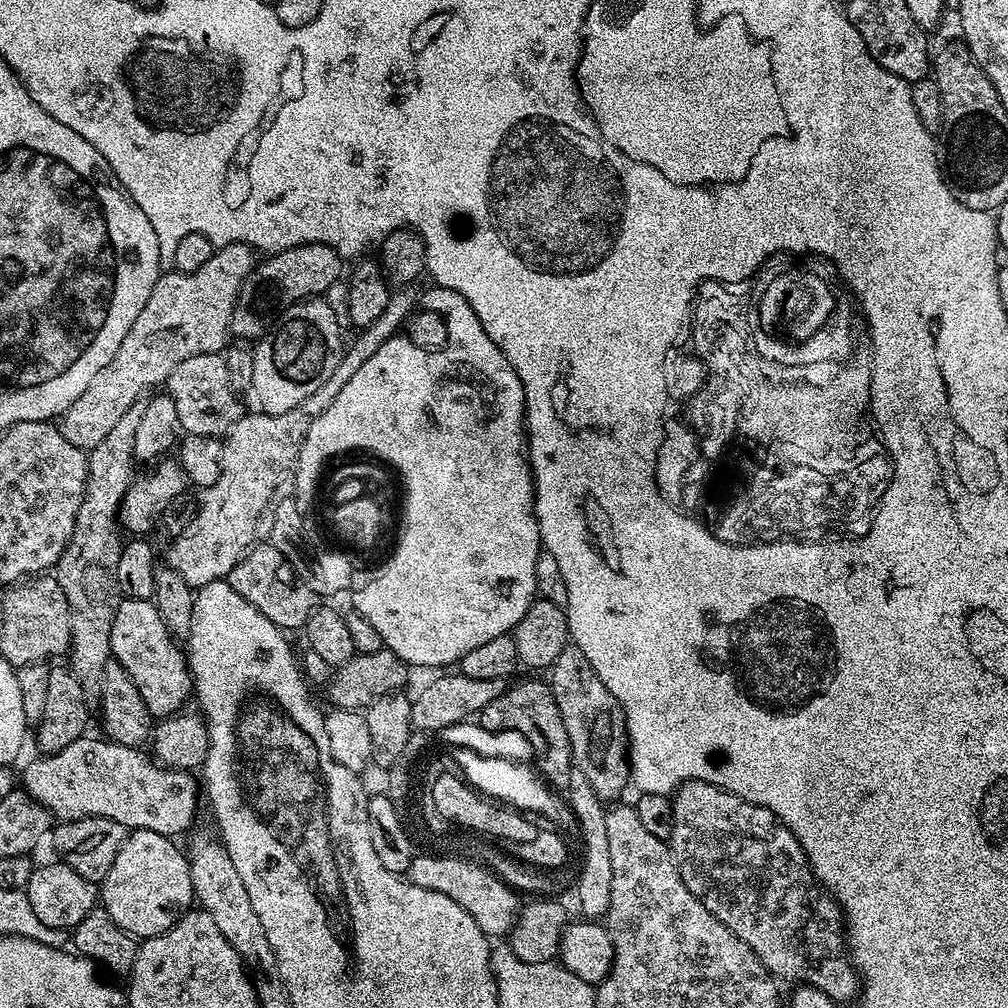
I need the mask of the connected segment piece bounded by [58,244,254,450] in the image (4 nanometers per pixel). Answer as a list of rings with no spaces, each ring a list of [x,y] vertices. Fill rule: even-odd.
[[[225,244],[217,247],[208,262],[203,263],[198,270],[193,272],[178,272],[168,270],[161,275],[160,280],[150,290],[150,298],[146,306],[142,306],[142,314],[134,318],[134,326],[130,326],[130,334],[122,338],[122,346],[118,346],[118,354],[94,374],[90,386],[86,391],[64,411],[58,427],[66,442],[70,446],[90,450],[114,430],[114,425],[122,418],[122,414],[134,406],[134,402],[141,399],[151,384],[163,385],[168,375],[178,366],[178,362],[184,362],[186,358],[192,358],[194,354],[210,354],[211,352],[223,353],[230,340],[232,326],[232,311],[238,290],[242,286],[245,276],[252,273],[254,267],[254,250],[249,244]]]

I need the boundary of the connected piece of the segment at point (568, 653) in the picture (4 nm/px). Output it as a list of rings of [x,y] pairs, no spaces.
[[[569,643],[562,654],[558,654],[558,658],[552,663],[550,675],[554,702],[558,702],[562,726],[566,726],[566,734],[572,743],[575,771],[584,775],[600,800],[619,801],[623,797],[620,795],[623,794],[624,787],[629,787],[630,784],[630,765],[628,727],[618,698],[614,698],[614,694],[610,694],[606,686],[602,686],[602,678],[594,674],[594,666],[590,666],[586,654],[582,654],[576,644]]]

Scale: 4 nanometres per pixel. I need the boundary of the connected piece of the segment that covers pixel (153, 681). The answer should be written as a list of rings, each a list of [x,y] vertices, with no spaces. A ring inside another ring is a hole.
[[[121,599],[110,626],[112,659],[117,660],[130,674],[153,718],[177,715],[193,695],[188,657],[185,649],[176,645],[176,640],[177,637],[166,626],[166,622],[162,622],[162,614],[158,614],[151,600]]]

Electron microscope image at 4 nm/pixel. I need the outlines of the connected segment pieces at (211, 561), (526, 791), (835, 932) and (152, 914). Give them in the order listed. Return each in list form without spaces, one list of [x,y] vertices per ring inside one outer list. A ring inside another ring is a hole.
[[[415,283],[397,287],[391,293],[384,307],[383,314],[376,319],[368,328],[359,333],[356,341],[349,343],[343,354],[340,355],[338,370],[310,394],[294,410],[286,410],[286,414],[270,414],[253,410],[252,413],[241,415],[238,422],[223,437],[220,446],[220,473],[218,480],[209,488],[203,489],[199,494],[200,501],[196,504],[196,513],[192,516],[192,521],[180,532],[180,537],[172,544],[172,549],[168,552],[167,567],[173,568],[183,579],[193,588],[199,590],[215,580],[225,579],[234,566],[245,554],[258,544],[263,544],[268,540],[270,530],[274,526],[274,510],[278,510],[278,502],[289,499],[293,495],[296,486],[296,463],[302,442],[318,414],[330,406],[330,402],[338,396],[338,390],[350,382],[355,371],[360,369],[365,362],[378,351],[378,346],[386,342],[390,337],[397,335],[401,331],[402,325],[417,311],[418,301],[421,299],[422,292]]]
[[[465,748],[453,749],[452,755],[456,763],[460,764],[459,773],[469,782],[469,785],[482,793],[485,797],[506,803],[519,811],[546,818],[557,831],[558,835],[569,850],[579,849],[583,845],[580,828],[577,825],[567,803],[560,799],[538,776],[537,773],[525,763],[500,759],[486,758],[472,750]]]
[[[688,780],[681,784],[671,797],[671,802],[674,826],[670,826],[670,838],[666,843],[669,850],[672,851],[672,856],[676,859],[682,882],[686,882],[686,890],[690,890],[690,894],[694,894],[694,898],[698,898],[698,902],[702,902],[702,906],[706,906],[706,910],[710,910],[710,914],[714,914],[714,918],[718,918],[718,922],[722,922],[722,926],[726,926],[726,930],[738,934],[738,938],[742,938],[742,942],[746,942],[746,946],[750,946],[750,950],[754,950],[754,954],[758,954],[762,966],[766,971],[771,972],[777,981],[793,980],[791,982],[793,985],[817,988],[825,992],[829,998],[836,1001],[837,1005],[840,1006],[844,1006],[847,1000],[848,1003],[855,1001],[861,983],[856,965],[850,959],[850,953],[846,947],[844,913],[840,911],[836,899],[824,890],[820,881],[816,879],[816,875],[812,873],[812,867],[798,842],[798,838],[794,838],[794,834],[790,834],[787,826],[777,816],[770,814],[770,810],[766,810],[766,806],[746,802],[742,798],[730,794],[724,788],[701,780]]]
[[[154,830],[129,831],[118,850],[118,858],[114,858],[114,866],[110,866],[110,874],[99,885],[99,903],[132,936],[147,938],[162,934],[193,907],[188,857],[176,849],[176,844],[173,837],[154,834]]]

